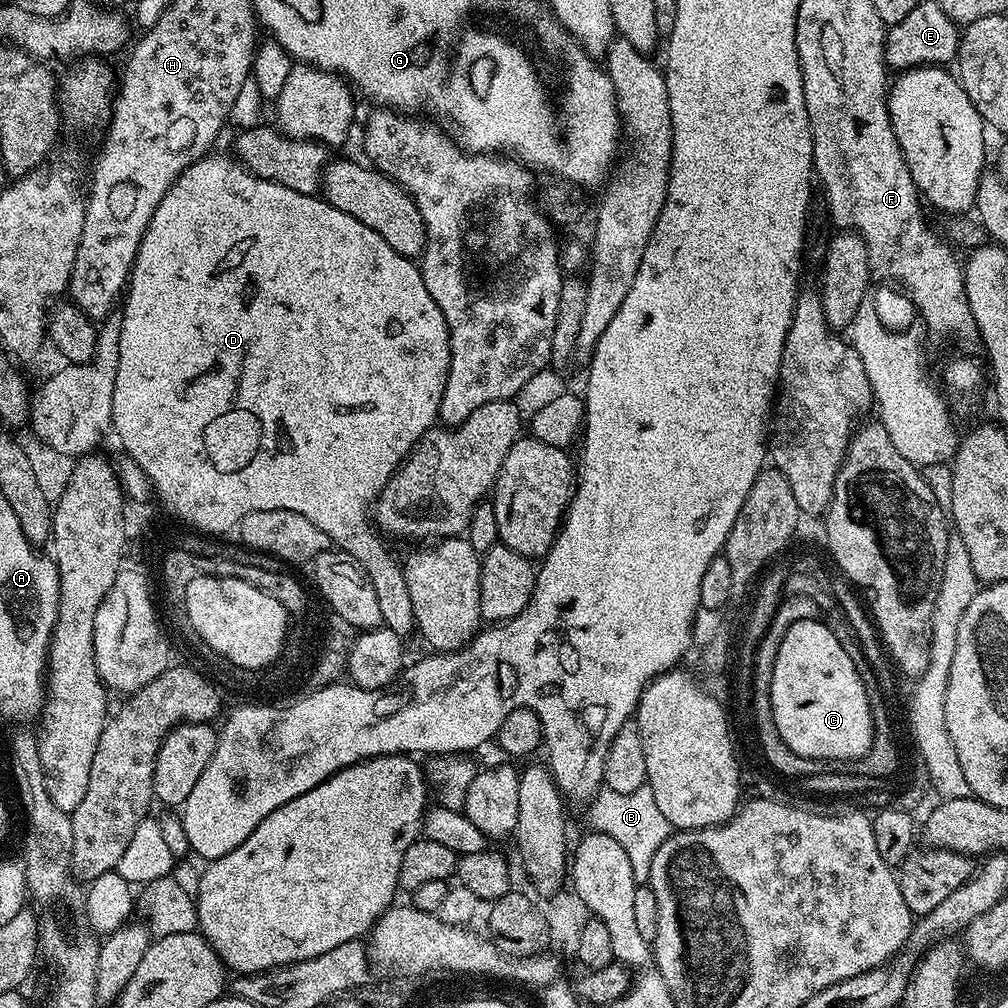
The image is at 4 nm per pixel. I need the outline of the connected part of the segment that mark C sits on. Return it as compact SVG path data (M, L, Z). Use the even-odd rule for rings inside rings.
M820 618L794 622L782 638L776 651L772 677L766 689L766 699L772 707L774 726L794 754L820 760L860 760L872 745L872 715L866 698L864 683L858 678L858 670L850 658L844 640L839 640L823 624Z

